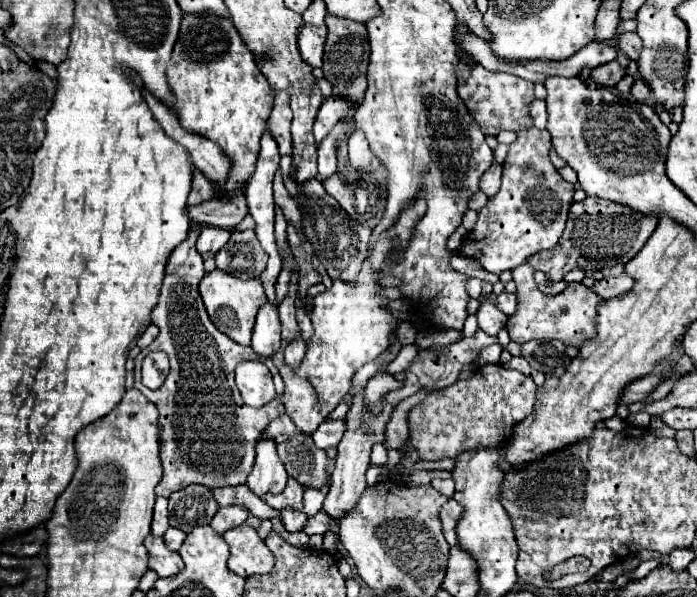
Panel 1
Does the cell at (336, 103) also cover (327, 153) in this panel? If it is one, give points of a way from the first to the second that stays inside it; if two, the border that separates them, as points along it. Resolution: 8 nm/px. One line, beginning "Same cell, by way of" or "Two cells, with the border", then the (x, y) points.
Two cells, with the border (318, 145), (320, 145), (320, 143), (331, 133), (331, 130), (333, 130), (333, 128), (340, 121), (342, 121)

